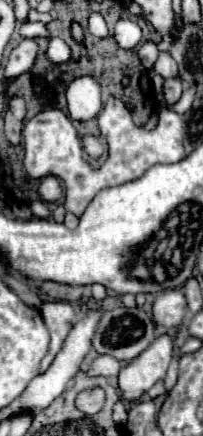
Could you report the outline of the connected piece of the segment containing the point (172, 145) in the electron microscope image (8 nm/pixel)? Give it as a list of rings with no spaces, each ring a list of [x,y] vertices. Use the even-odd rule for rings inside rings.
[[[110,97],[106,105],[102,107],[102,111],[98,113],[98,129],[102,137],[108,141],[108,159],[100,167],[92,167],[82,157],[84,153],[82,139],[78,131],[74,129],[74,125],[70,123],[68,115],[56,107],[44,109],[24,125],[24,131],[22,131],[24,151],[26,151],[24,169],[34,179],[44,179],[48,175],[62,179],[66,185],[64,207],[66,211],[80,217],[98,191],[138,179],[146,169],[150,169],[156,163],[178,163],[180,159],[184,159],[182,117],[170,109],[158,109],[158,117],[160,121],[156,129],[148,131],[144,127],[138,127],[134,125],[126,105],[120,99]]]

